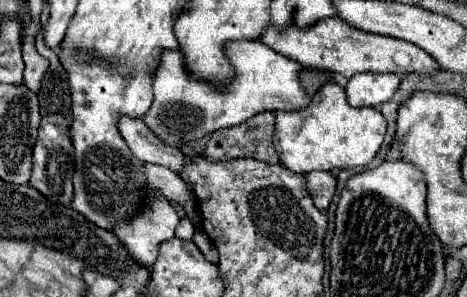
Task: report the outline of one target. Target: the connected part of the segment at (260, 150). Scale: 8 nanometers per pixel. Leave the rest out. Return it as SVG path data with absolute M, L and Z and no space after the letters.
M262 111L248 121L212 133L202 155L208 161L228 161L236 157L252 157L264 163L278 163L278 153L272 147L274 111Z

